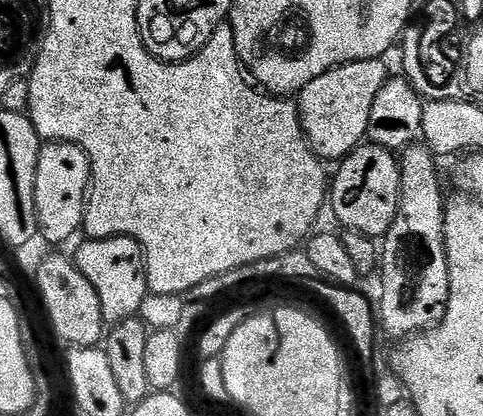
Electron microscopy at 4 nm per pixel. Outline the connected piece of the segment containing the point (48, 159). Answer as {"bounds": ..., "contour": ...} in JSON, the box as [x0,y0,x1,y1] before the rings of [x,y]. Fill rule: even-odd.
{"bounds":[36,142,92,242],"contour":[[[44,142],[38,156],[36,173],[36,220],[38,234],[48,242],[68,242],[81,233],[88,191],[92,185],[92,165],[82,148],[69,142]]]}

